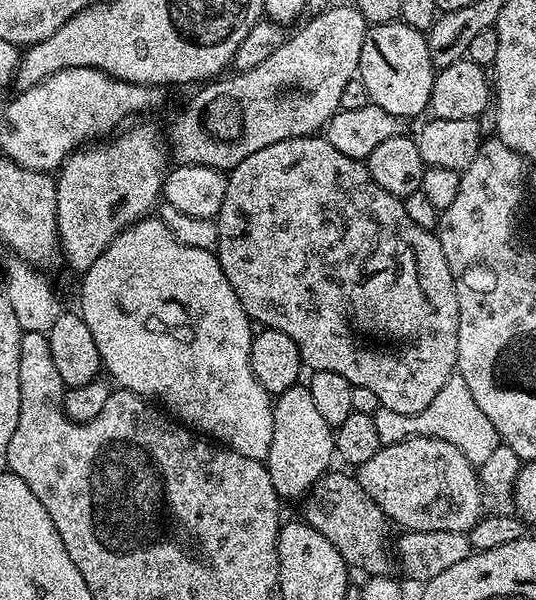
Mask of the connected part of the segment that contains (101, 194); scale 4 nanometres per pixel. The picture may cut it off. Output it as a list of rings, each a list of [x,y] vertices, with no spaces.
[[[135,125],[132,129],[126,129],[112,136],[106,143],[76,149],[58,170],[56,227],[62,256],[67,256],[67,261],[76,269],[76,274],[87,273],[114,237],[136,221],[146,218],[152,212],[151,208],[160,204],[164,178],[169,172],[169,153],[165,148],[164,134],[162,137],[155,125]]]

